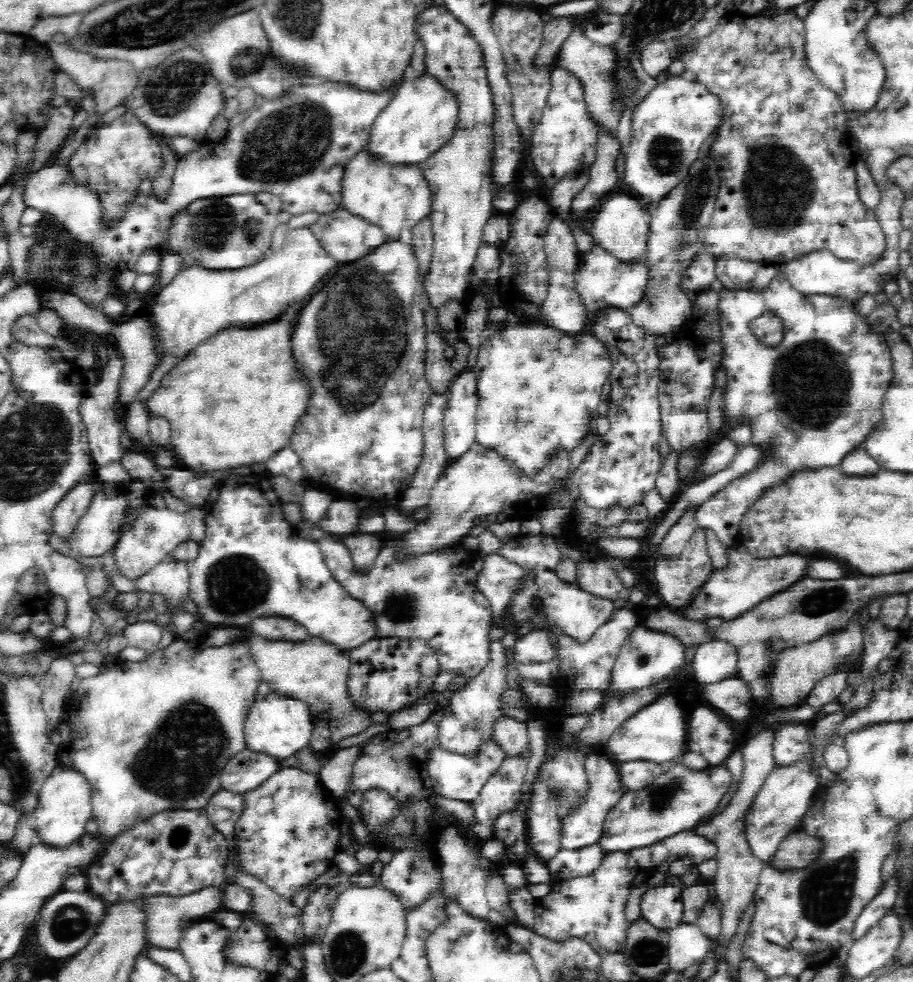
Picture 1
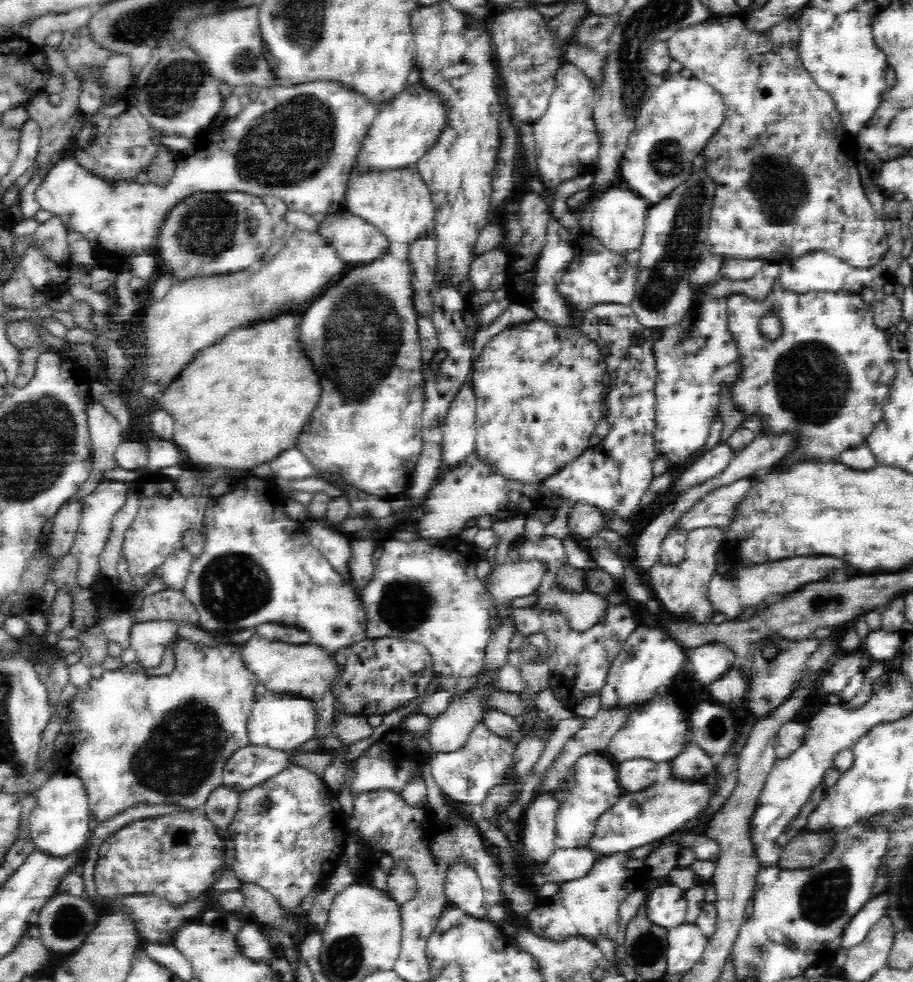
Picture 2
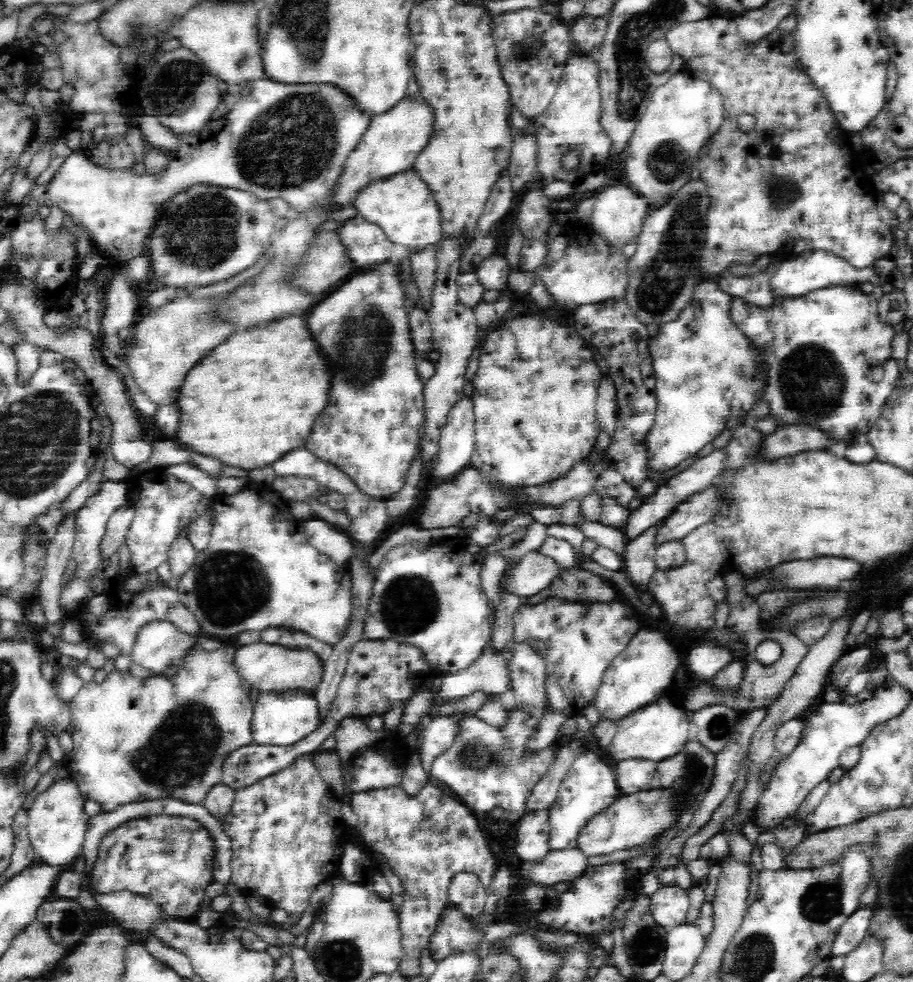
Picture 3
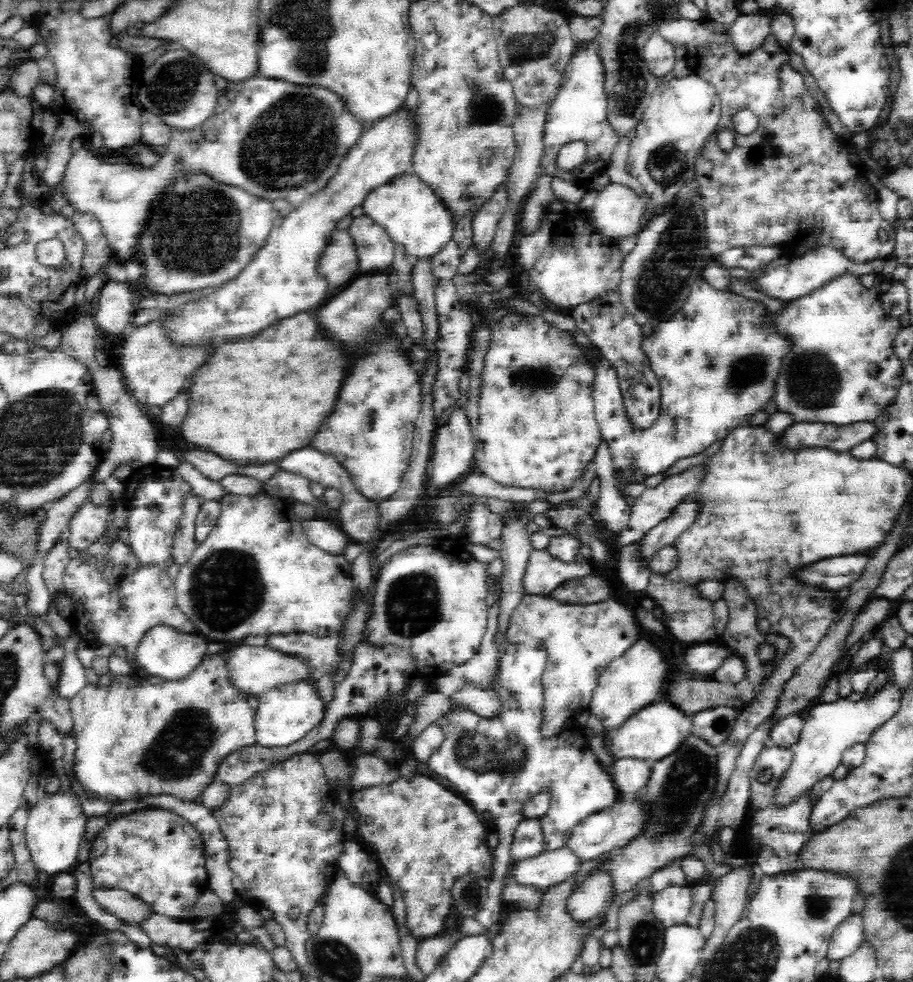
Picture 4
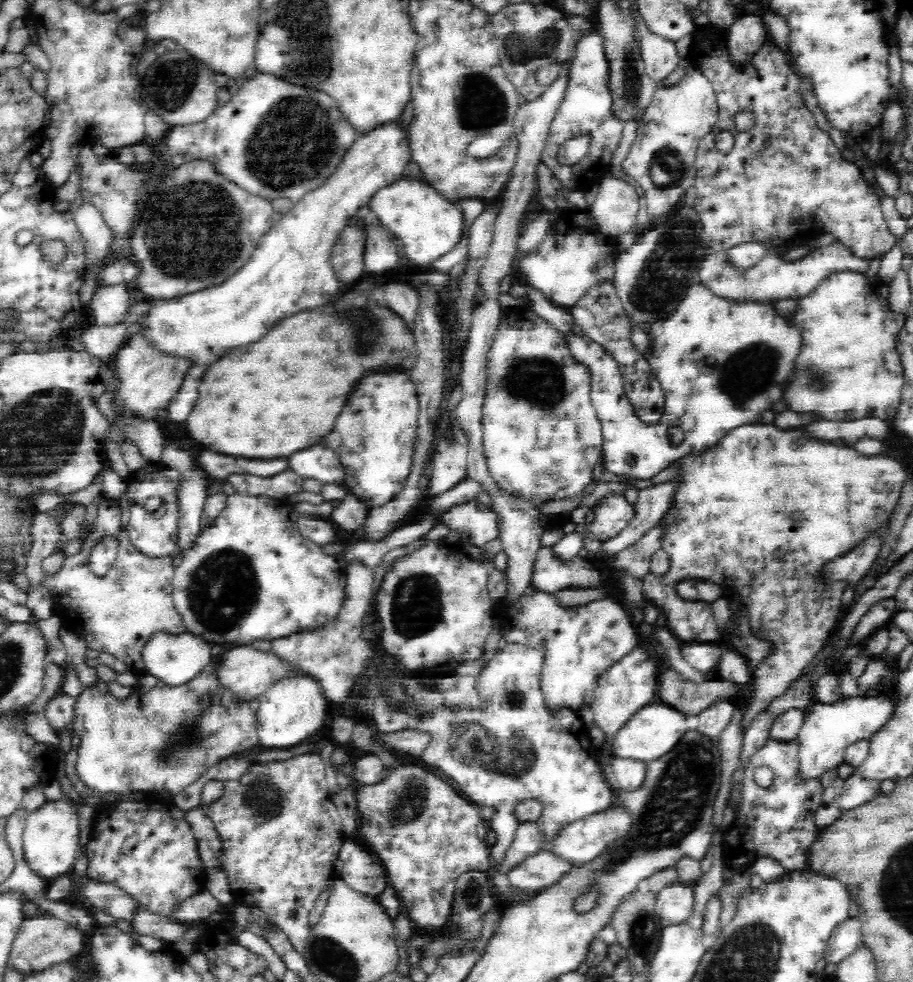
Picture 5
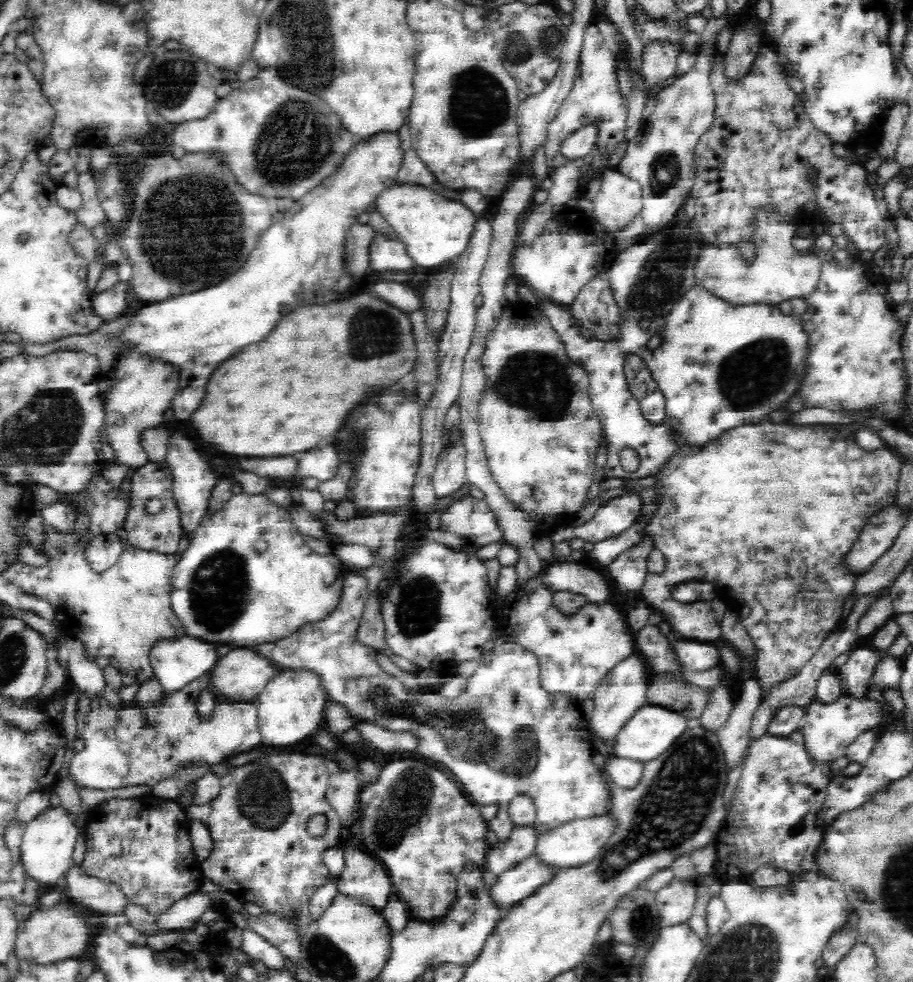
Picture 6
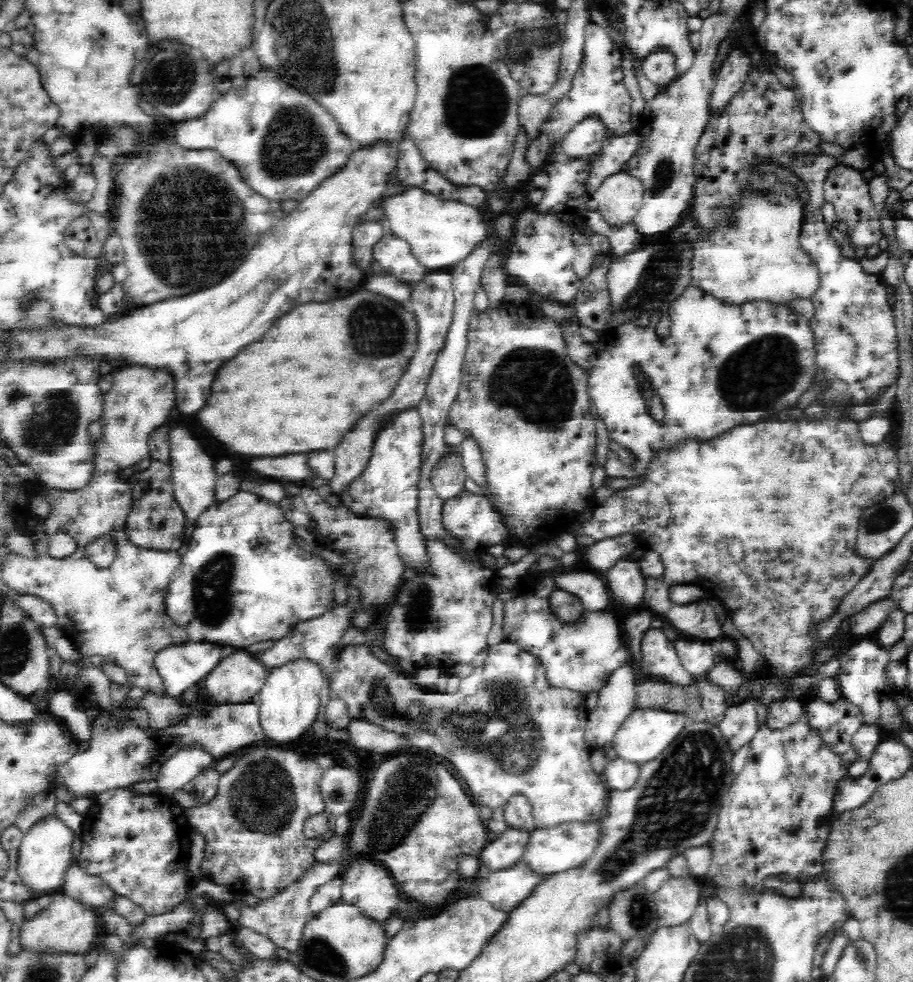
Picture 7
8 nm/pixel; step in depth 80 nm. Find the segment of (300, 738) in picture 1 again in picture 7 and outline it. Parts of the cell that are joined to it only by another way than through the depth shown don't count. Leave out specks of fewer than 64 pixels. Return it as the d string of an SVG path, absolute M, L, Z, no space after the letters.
M298 658L288 664L282 664L269 669L268 676L263 682L260 690L260 723L266 732L267 742L286 742L286 740L296 740L312 728L317 720L320 707L320 697L325 682L323 668L314 660L309 658Z

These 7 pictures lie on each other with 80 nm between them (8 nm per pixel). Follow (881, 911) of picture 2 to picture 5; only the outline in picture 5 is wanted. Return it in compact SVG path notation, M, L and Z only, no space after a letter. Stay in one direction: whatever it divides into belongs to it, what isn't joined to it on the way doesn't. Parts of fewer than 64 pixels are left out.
M850 917L834 929L823 952L824 960L828 964L838 964L844 957L850 956L862 942L860 921Z

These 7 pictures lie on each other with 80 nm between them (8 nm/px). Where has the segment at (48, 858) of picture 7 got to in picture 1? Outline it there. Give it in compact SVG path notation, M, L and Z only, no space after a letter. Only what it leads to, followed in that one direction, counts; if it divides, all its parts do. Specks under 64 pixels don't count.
M58 766L51 772L51 778L40 790L37 805L29 817L31 827L38 834L38 840L55 850L66 850L86 835L86 822L91 819L92 793L88 781L73 768Z

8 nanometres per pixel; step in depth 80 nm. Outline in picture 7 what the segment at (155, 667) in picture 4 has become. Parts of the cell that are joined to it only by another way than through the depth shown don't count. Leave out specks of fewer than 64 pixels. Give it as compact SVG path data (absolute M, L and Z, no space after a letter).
M187 641L182 647L171 647L160 652L155 659L157 672L161 675L167 689L167 696L178 699L191 687L200 684L203 679L216 669L223 660L222 648L211 643L198 643Z

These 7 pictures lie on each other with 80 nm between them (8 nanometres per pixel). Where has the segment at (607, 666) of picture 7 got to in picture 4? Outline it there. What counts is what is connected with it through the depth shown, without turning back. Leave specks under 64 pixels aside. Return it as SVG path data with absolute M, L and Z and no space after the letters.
M526 593L520 604L512 611L505 630L505 643L524 644L529 647L544 646L547 660L541 677L543 690L543 733L555 735L563 729L568 718L575 718L581 710L588 710L589 704L598 686L602 672L614 661L623 656L640 639L638 622L634 610L622 606L622 600L608 600L586 605L562 604L550 595L533 595Z

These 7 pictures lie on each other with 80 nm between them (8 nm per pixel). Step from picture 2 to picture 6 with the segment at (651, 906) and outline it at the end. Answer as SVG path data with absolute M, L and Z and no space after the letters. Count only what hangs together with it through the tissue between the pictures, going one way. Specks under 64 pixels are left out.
M674 877L664 888L655 892L655 903L661 927L686 923L696 904L697 882Z

